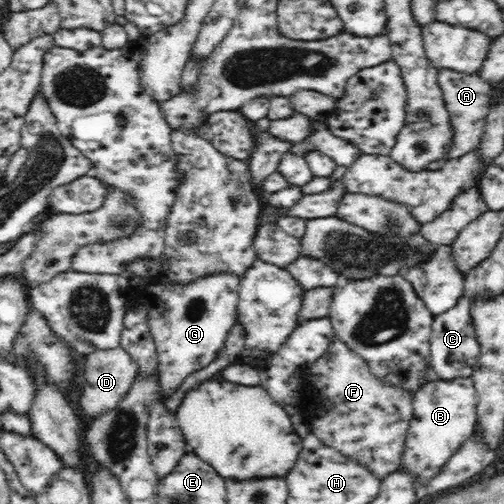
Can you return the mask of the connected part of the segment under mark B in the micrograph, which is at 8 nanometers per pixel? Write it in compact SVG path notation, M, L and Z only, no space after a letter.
M471 377L428 381L413 395L412 420L404 440L404 454L400 469L418 477L418 490L425 487L432 477L449 461L475 431L477 424L477 392Z

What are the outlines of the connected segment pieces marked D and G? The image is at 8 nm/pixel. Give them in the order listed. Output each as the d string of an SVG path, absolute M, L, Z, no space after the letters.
M119 347L112 351L97 351L86 355L85 366L83 377L85 381L79 400L80 408L86 418L98 418L100 414L106 414L112 408L116 408L118 402L132 388L132 384L137 378L137 364L124 349Z
M224 271L217 272L211 275L206 275L196 280L190 281L185 285L180 285L178 283L166 283L164 281L159 282L159 280L151 279L148 283L145 284L145 287L134 287L128 286L127 291L125 292L126 297L132 301L133 304L142 304L144 306L148 306L151 311L148 312L148 322L150 327L150 332L152 338L155 342L155 348L157 351L158 357L158 377L159 383L161 384L161 392L162 398L168 398L168 396L172 396L178 388L180 388L180 384L186 380L187 376L190 374L194 374L194 372L198 372L198 370L202 370L202 368L206 368L208 364L212 364L220 352L224 349L226 344L226 338L228 338L228 332L230 332L230 328L234 326L237 322L237 304L239 303L239 286L241 283L241 277L234 273L226 273Z

